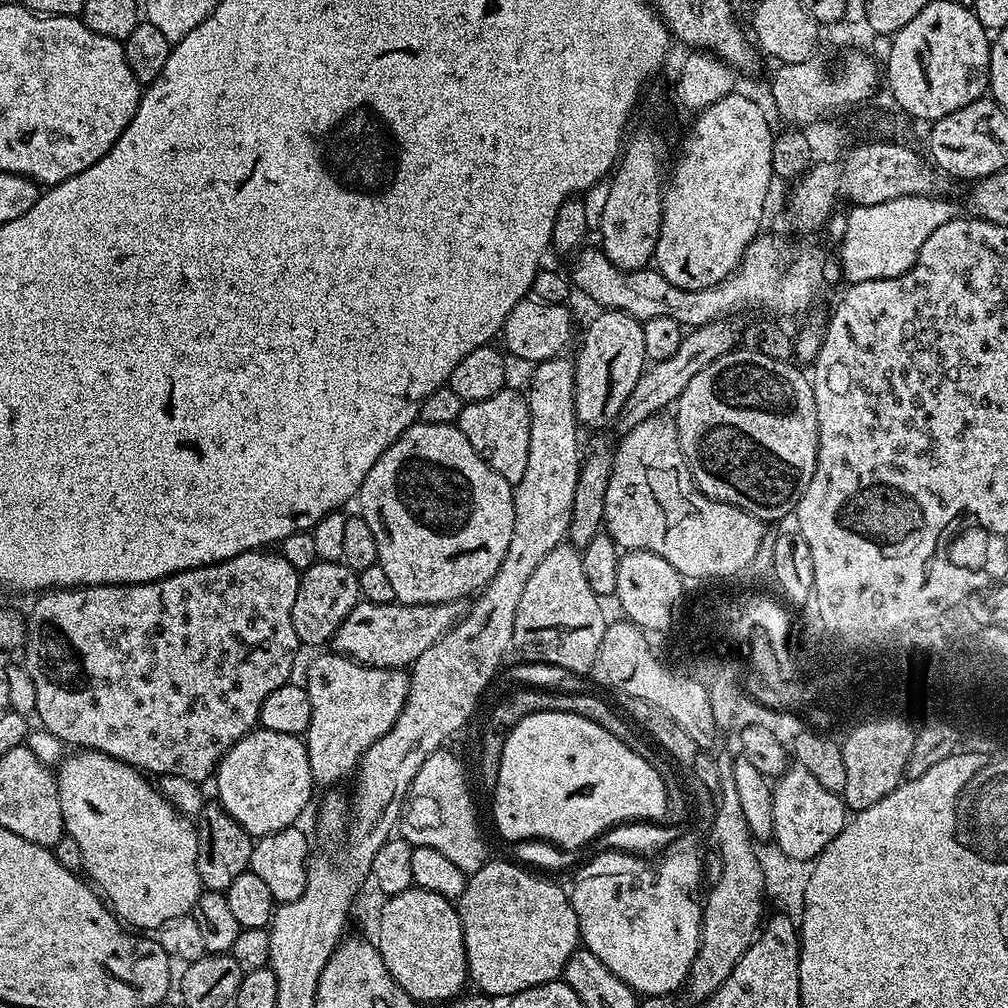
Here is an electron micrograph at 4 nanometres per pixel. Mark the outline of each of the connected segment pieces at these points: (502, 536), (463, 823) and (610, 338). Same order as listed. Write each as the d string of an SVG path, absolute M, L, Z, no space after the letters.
M423 422L411 424L381 454L378 462L374 462L374 466L370 466L358 493L358 501L360 500L358 514L366 522L366 526L370 526L371 532L374 533L374 542L378 542L378 563L390 577L390 586L394 586L396 600L402 604L445 604L451 600L460 602L465 599L463 596L471 597L473 594L479 593L484 585L489 584L496 571L502 566L502 558L506 558L506 550L510 546L510 534L514 534L513 491L514 485L506 482L506 478L502 478L502 474L495 472L480 457L478 450L474 450L474 446L470 446L470 438L466 438L466 434L462 434L462 430L456 424L426 424Z
M448 751L430 754L430 758L422 762L422 770L414 774L414 782L404 800L404 809L400 812L398 832L409 844L418 848L430 846L430 850L446 854L446 858L450 858L458 870L471 874L482 870L482 866L490 859L490 853L484 845L480 824L476 821L476 808L472 805L468 780L464 777L464 764Z
M604 310L592 320L584 332L580 353L574 356L576 365L576 419L588 428L611 425L622 410L626 398L644 373L646 357L642 346L643 323L629 312Z

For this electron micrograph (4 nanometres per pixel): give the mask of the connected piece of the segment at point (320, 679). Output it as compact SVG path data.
M332 650L309 662L308 677L303 677L302 683L310 694L310 726L306 733L306 743L312 778L317 785L336 786L339 780L347 776L349 779L355 773L366 750L387 734L398 714L402 714L402 706L408 697L408 677L409 673L399 668L375 668L369 664L360 664Z

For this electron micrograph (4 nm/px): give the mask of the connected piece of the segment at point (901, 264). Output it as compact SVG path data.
M907 196L874 206L853 207L847 213L845 238L838 244L845 281L857 284L885 280L901 276L906 270L910 270L920 257L926 238L930 238L930 234L934 234L938 226L957 219L955 206L940 199L930 196Z

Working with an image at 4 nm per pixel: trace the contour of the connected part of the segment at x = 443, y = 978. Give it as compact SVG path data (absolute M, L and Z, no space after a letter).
M415 886L402 894L389 896L380 908L374 943L380 949L386 970L406 990L411 1000L432 1004L453 999L469 983L464 953L464 935L457 905L442 894Z

